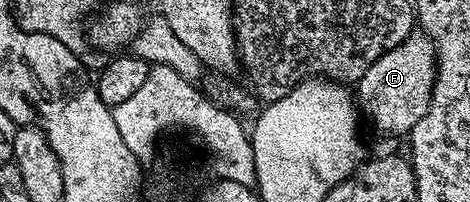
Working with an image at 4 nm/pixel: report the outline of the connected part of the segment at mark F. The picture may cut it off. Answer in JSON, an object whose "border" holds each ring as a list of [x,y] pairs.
{"border":[[[414,32],[398,48],[378,56],[370,68],[366,68],[364,77],[355,87],[358,110],[364,114],[384,134],[407,135],[426,116],[430,104],[432,85],[436,83],[436,48],[428,35]]]}

